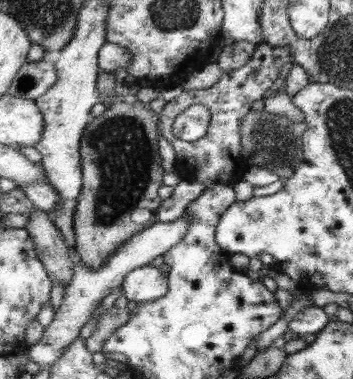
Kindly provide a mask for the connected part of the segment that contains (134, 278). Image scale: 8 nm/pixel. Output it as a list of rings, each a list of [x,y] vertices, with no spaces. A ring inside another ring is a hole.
[[[152,264],[130,271],[119,289],[128,300],[143,303],[163,297],[168,290],[167,273]]]

